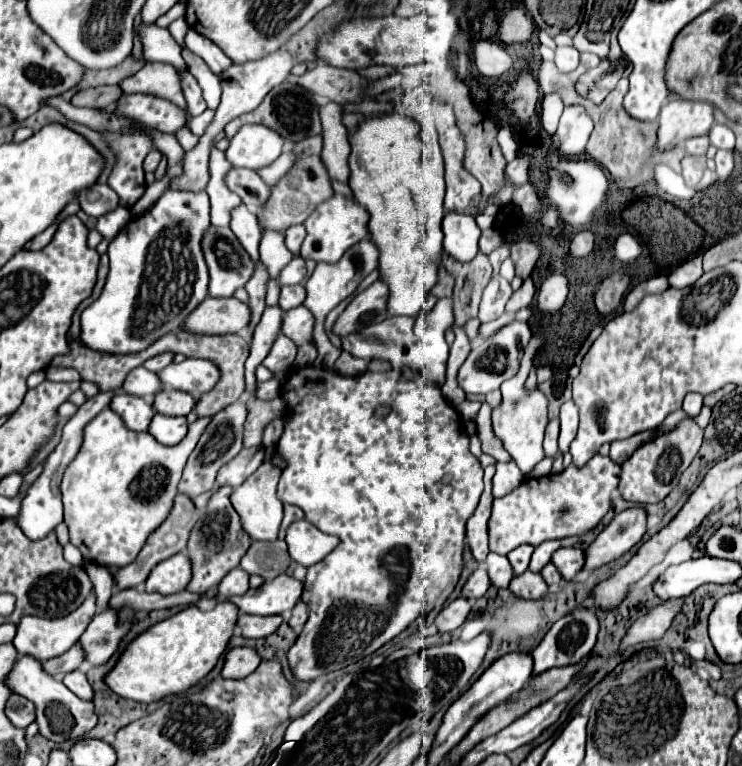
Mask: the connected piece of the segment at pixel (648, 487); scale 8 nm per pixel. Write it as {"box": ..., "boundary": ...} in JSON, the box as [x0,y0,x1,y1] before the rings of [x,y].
{"box":[619,418,703,504],"boundary":[[[687,418],[675,430],[643,444],[627,462],[623,462],[623,474],[619,484],[621,496],[631,504],[661,502],[679,484],[681,474],[699,452],[701,440],[703,440],[703,430],[693,420]]]}

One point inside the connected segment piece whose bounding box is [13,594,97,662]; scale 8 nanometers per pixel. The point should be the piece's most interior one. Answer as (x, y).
(42, 638)

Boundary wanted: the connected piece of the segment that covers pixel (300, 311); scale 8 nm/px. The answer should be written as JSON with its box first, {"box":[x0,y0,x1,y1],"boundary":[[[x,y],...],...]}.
{"box":[281,306,317,366],"boundary":[[[305,306],[289,310],[283,316],[283,326],[281,326],[283,334],[289,336],[299,346],[295,366],[311,364],[317,358],[317,349],[312,334],[313,322],[315,322],[315,316]]]}

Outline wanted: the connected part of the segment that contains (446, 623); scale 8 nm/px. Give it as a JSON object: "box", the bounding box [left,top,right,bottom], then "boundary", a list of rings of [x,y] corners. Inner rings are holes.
{"box":[435,598,471,632],"boundary":[[[467,598],[453,600],[435,618],[435,624],[437,624],[439,632],[453,632],[453,630],[457,630],[467,620],[469,610],[471,610],[471,602],[467,602]]]}

